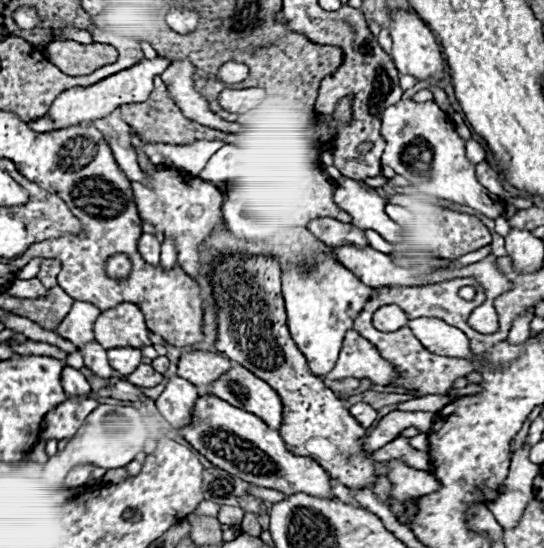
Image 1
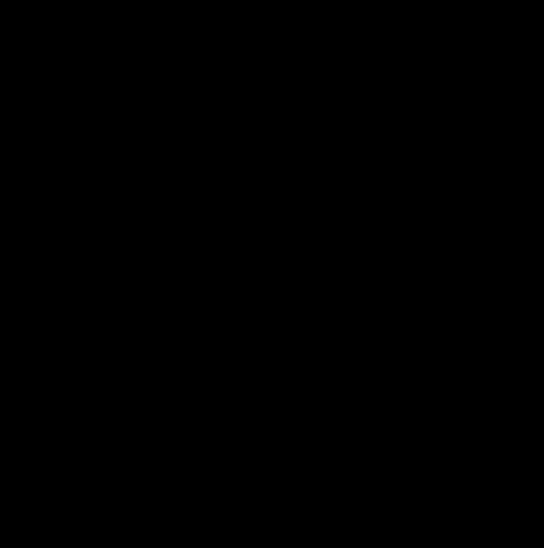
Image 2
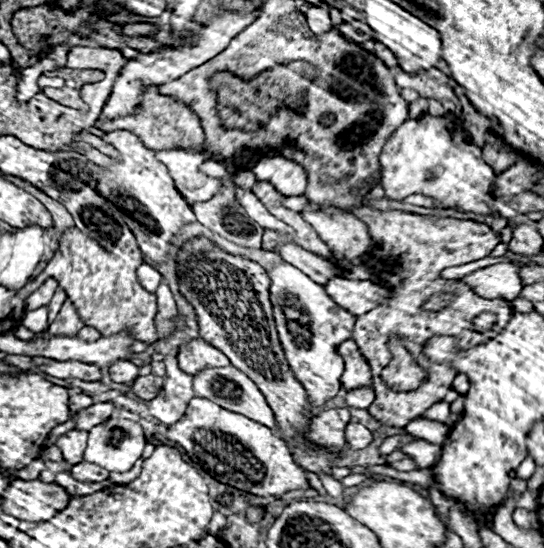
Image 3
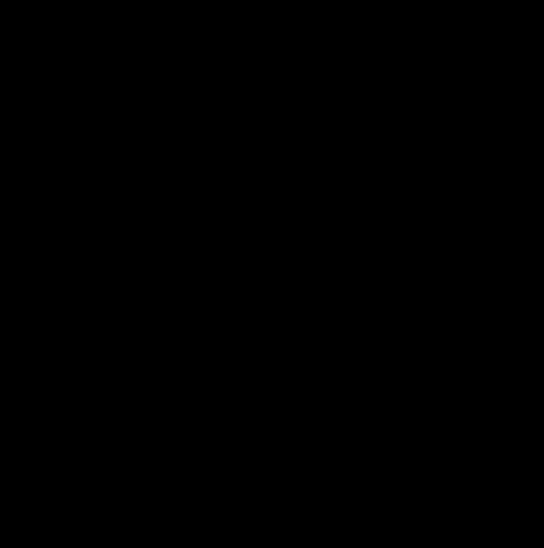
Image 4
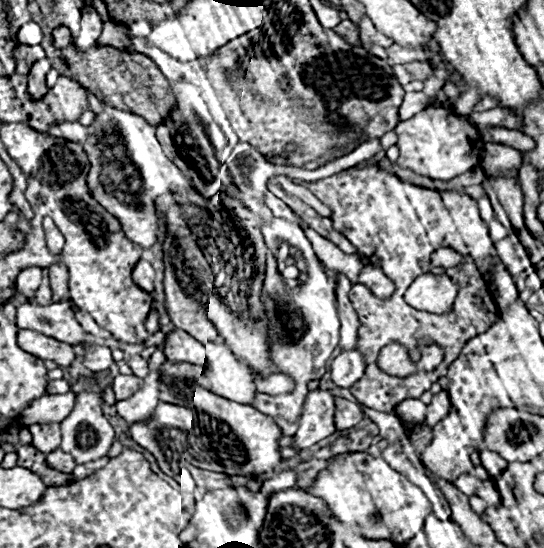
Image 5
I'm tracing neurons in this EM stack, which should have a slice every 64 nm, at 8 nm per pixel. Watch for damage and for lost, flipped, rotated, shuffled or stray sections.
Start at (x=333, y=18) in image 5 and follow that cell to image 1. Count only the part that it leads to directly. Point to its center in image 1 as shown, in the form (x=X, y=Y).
(x=331, y=1)

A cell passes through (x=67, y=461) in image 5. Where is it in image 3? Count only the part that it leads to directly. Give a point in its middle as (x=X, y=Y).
(x=83, y=472)

